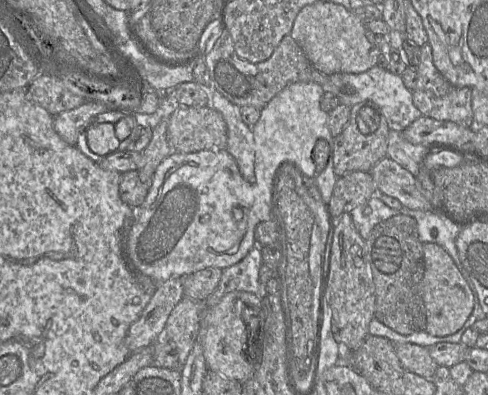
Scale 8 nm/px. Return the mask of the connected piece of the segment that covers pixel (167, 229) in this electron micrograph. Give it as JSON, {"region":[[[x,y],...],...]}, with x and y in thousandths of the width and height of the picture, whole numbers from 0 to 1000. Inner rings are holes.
{"region":[[[463,375],[355,385],[324,418],[295,514],[275,529],[279,542],[260,600],[258,653],[270,678],[328,722],[350,704],[379,704],[426,676],[457,684],[498,658],[527,618],[527,570],[557,554],[557,489],[553,504],[543,504],[527,463],[506,461]]]}

